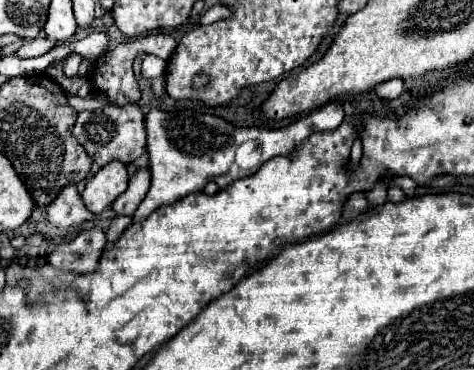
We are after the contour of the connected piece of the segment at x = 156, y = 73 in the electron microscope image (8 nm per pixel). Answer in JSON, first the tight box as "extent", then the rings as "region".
{"extent":[142,55,166,79],"region":[[[146,55],[142,61],[142,77],[144,79],[152,79],[152,77],[160,77],[166,73],[166,61],[156,57],[156,55]]]}

